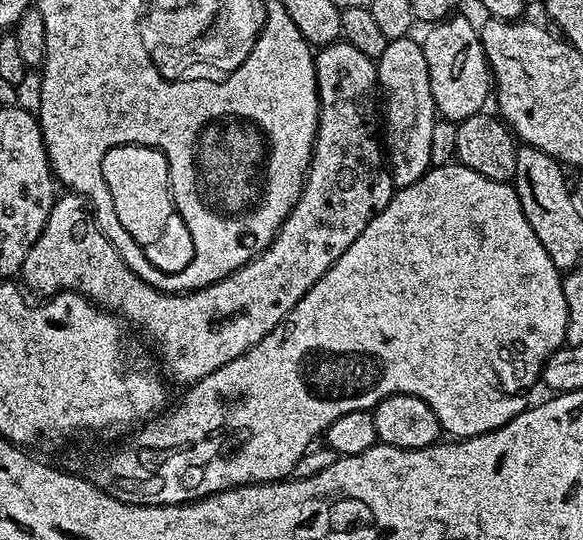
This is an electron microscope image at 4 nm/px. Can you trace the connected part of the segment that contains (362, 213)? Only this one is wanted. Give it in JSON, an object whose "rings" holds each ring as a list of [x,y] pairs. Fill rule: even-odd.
{"rings":[[[339,40],[317,51],[314,70],[318,73],[318,135],[314,138],[314,155],[310,158],[306,183],[296,204],[290,209],[290,215],[282,222],[277,236],[271,240],[270,247],[247,266],[242,266],[219,282],[213,282],[211,286],[205,286],[203,290],[167,294],[165,290],[158,290],[140,280],[140,276],[136,276],[136,272],[124,264],[120,252],[94,221],[94,215],[83,196],[66,192],[63,198],[61,195],[55,201],[36,244],[32,244],[24,260],[20,271],[21,285],[27,291],[39,290],[42,296],[63,292],[83,294],[95,306],[101,306],[119,319],[139,326],[146,333],[147,340],[154,345],[162,361],[161,369],[171,383],[193,384],[199,378],[216,372],[224,364],[247,354],[252,347],[260,344],[260,340],[264,340],[264,336],[268,336],[268,332],[286,321],[294,305],[334,267],[334,262],[344,256],[356,236],[368,228],[371,219],[390,203],[396,193],[394,179],[390,176],[384,157],[384,146],[380,141],[380,87],[375,59],[364,56],[364,52]]]}

